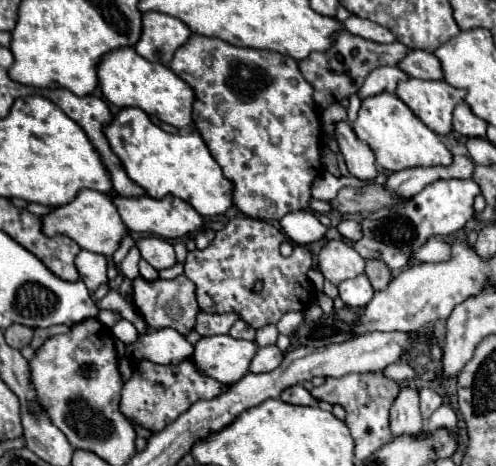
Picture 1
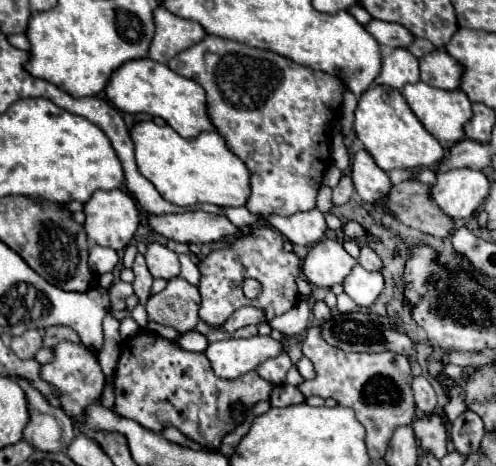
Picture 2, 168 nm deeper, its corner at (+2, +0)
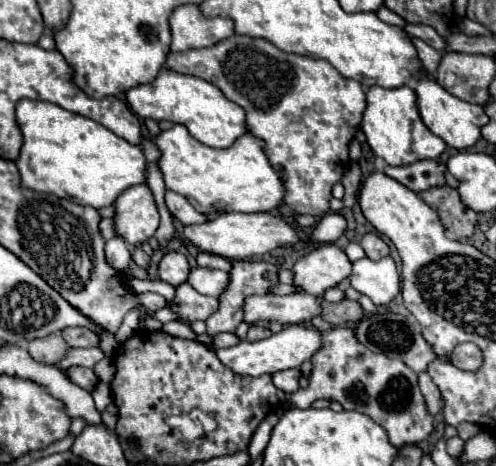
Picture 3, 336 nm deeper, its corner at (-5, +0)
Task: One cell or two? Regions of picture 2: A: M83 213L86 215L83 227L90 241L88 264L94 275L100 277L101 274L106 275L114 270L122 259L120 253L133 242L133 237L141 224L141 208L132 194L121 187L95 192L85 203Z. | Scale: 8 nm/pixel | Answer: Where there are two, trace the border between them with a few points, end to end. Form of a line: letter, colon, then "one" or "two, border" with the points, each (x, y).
A: two, border (90, 244), (104, 245), (120, 252)

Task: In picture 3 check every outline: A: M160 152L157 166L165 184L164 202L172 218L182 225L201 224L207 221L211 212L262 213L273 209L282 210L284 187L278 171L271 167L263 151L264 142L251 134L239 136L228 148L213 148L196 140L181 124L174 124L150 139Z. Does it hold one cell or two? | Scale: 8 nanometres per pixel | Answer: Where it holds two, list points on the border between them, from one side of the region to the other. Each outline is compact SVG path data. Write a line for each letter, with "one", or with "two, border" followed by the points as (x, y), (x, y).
A: two, border (166, 190), (171, 189), (176, 193), (180, 193), (196, 209), (207, 214)

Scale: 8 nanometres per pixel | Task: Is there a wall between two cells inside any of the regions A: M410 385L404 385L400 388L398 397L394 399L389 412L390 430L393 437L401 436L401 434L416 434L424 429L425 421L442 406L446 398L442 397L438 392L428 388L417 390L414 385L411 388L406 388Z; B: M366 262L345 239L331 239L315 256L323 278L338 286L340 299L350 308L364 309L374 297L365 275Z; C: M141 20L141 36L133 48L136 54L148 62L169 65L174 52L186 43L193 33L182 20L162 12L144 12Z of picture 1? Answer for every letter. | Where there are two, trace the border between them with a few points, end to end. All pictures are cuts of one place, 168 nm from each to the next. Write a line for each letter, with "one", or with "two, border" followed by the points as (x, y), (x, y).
A: two, border (419, 391), (418, 407), (424, 421)
B: two, border (364, 274), (343, 279), (336, 284)
C: one

